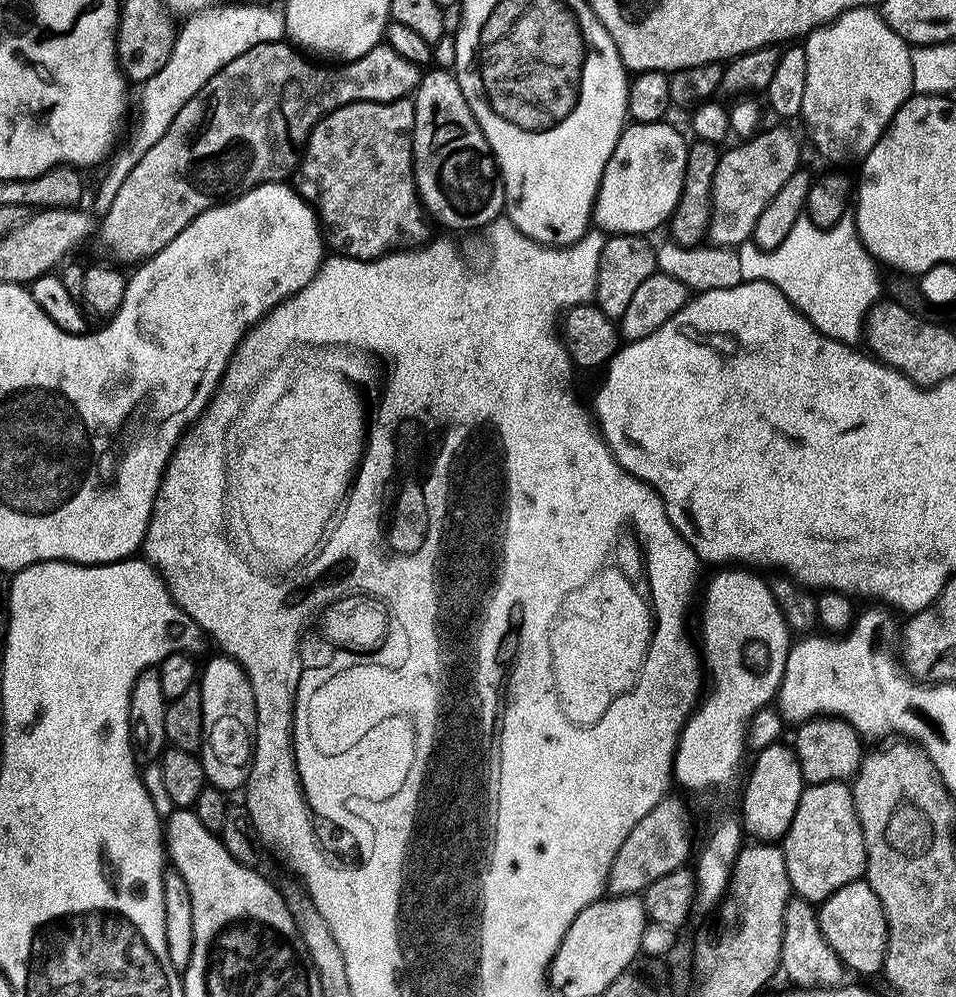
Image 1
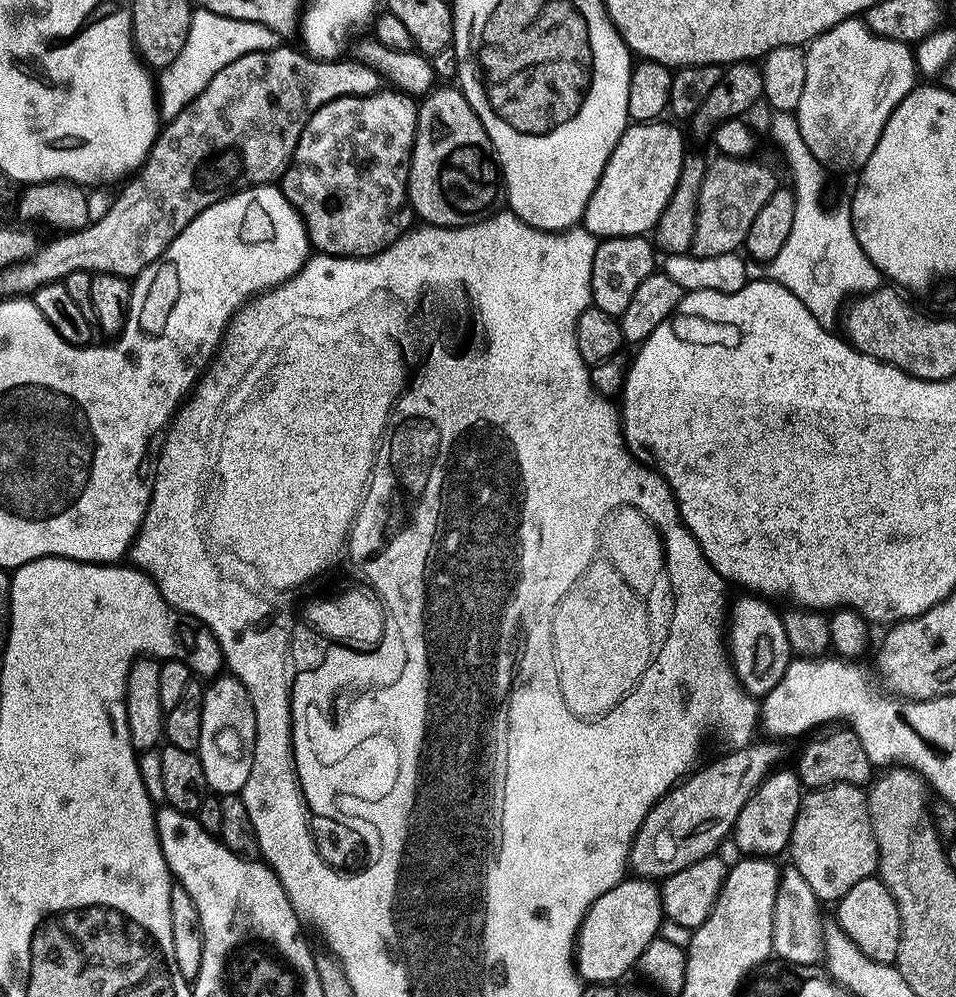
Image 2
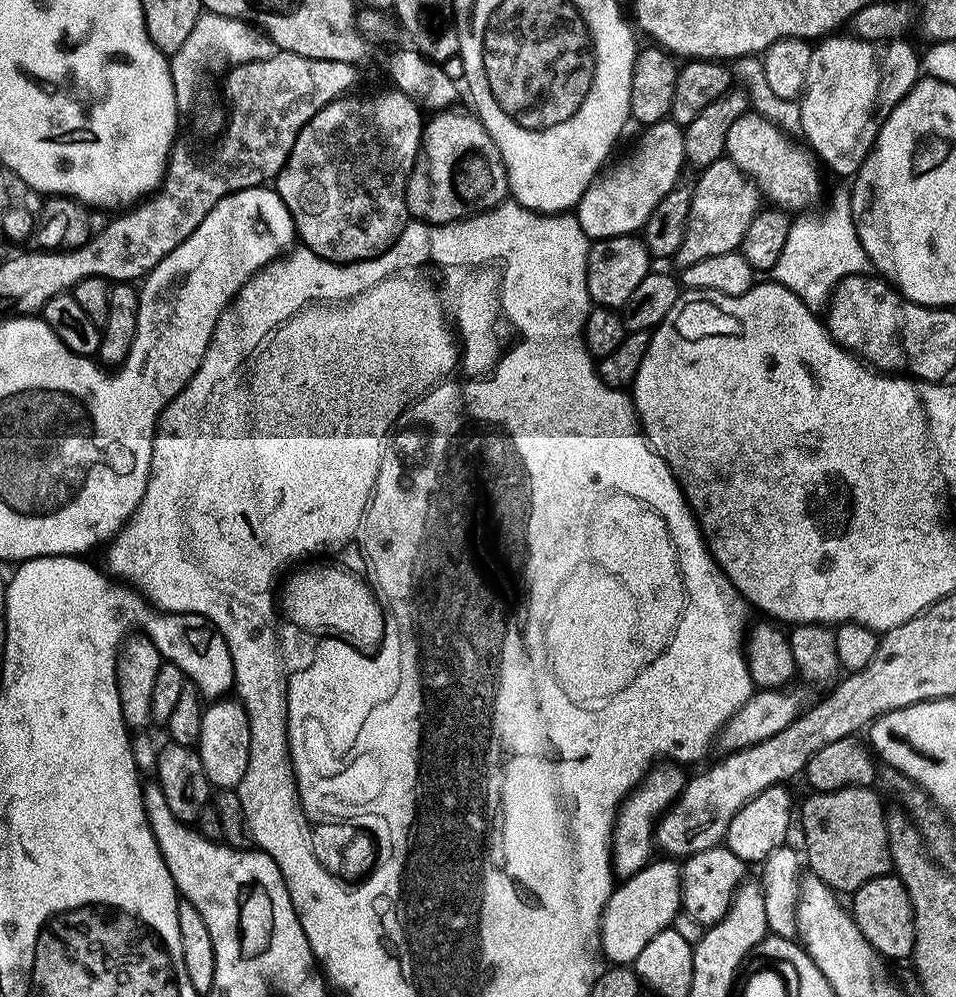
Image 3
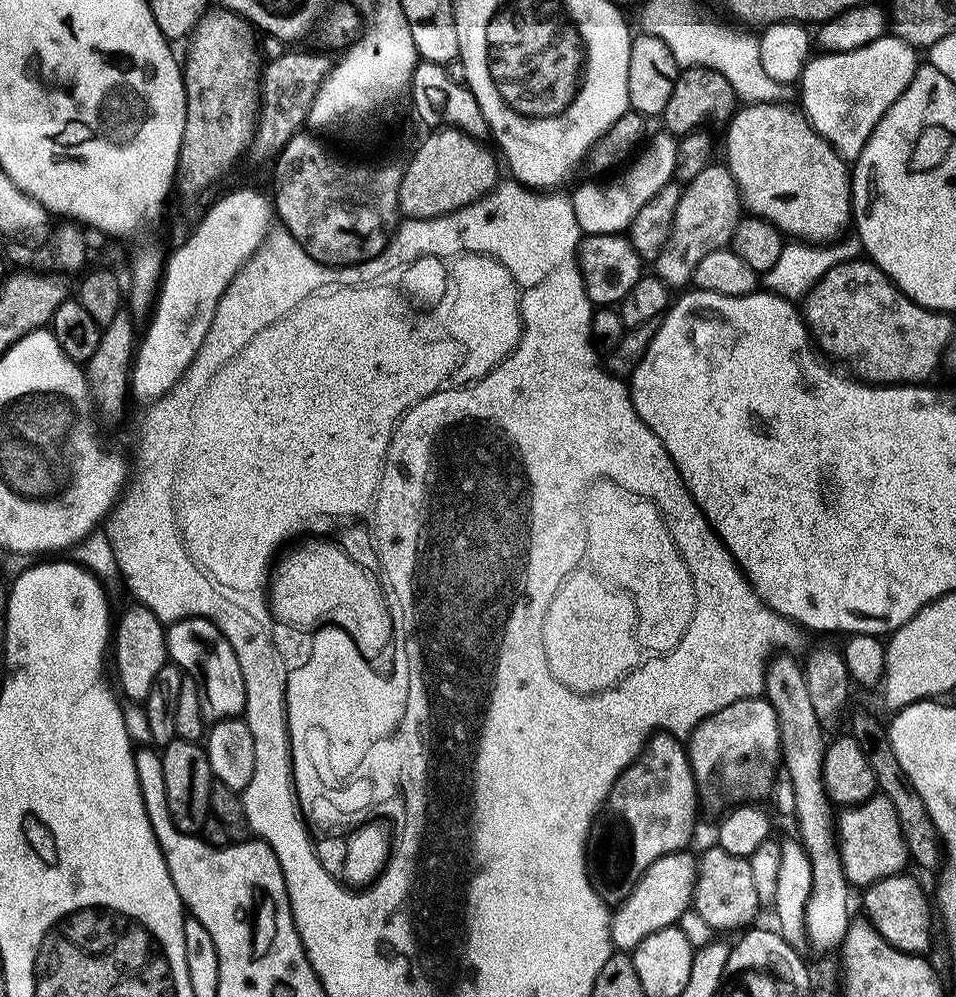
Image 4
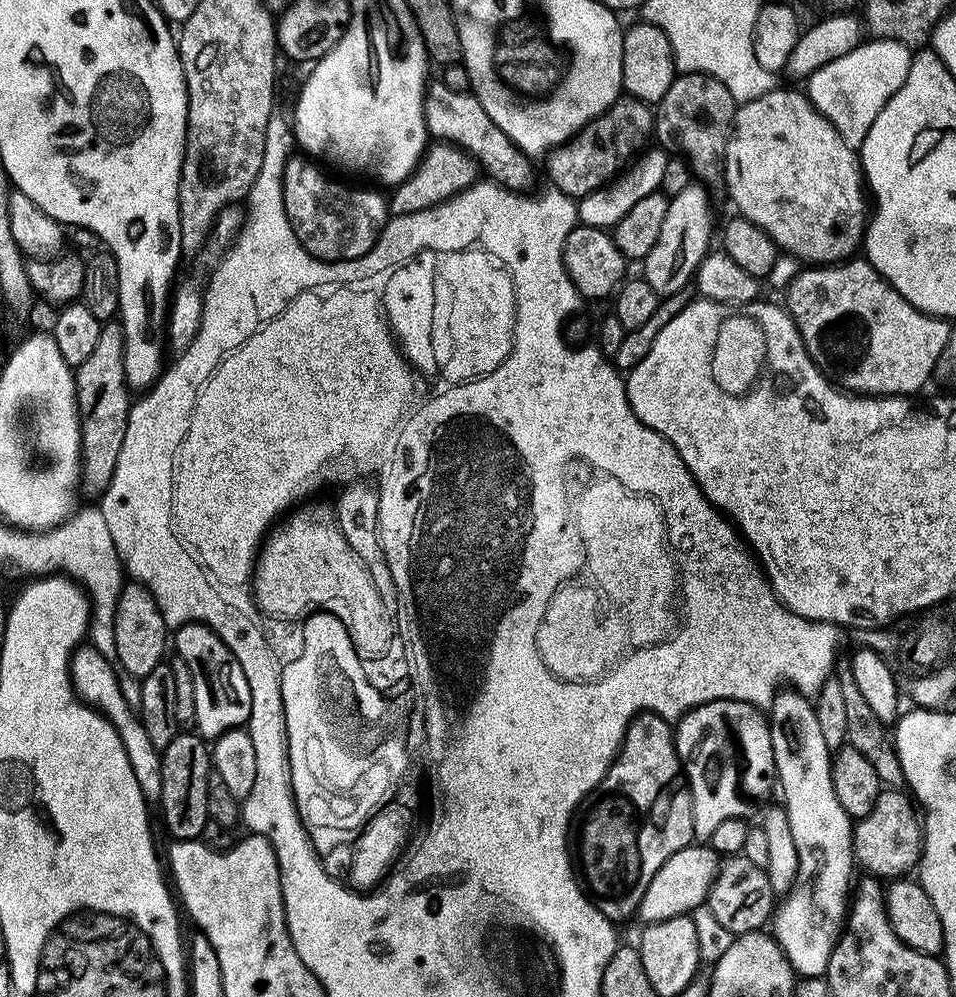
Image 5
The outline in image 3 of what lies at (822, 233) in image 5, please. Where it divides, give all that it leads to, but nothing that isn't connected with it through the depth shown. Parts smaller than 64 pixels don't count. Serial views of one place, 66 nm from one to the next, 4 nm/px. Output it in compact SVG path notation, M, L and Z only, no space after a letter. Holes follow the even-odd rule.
M749 110L742 118L738 118L738 122L734 122L734 126L730 126L724 150L727 159L732 160L738 170L742 170L754 181L760 189L761 197L769 205L789 214L800 214L813 207L811 204L820 192L821 169L811 151L803 147L795 148L791 142L787 135L766 118Z

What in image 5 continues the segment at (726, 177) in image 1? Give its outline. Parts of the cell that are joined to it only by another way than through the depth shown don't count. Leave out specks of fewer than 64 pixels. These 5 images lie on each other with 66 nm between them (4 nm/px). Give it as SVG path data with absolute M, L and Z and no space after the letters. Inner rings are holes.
M693 182L686 186L686 190L674 194L668 201L666 219L662 221L658 242L654 242L650 254L646 254L642 262L642 279L650 282L650 287L661 298L676 296L687 284L689 287L693 283L698 266L713 247L712 200L707 191L709 192L709 189L703 183Z

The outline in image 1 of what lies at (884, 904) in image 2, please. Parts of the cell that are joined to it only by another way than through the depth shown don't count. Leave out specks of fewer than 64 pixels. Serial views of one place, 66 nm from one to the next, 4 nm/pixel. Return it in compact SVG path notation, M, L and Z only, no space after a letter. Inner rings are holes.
M861 878L834 890L816 912L817 925L821 937L834 952L849 973L858 972L862 976L872 976L884 967L884 955L888 945L884 911L867 879Z

